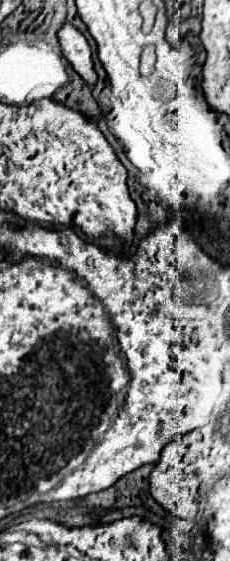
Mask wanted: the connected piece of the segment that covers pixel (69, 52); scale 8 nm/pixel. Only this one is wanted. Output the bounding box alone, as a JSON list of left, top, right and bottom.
[58,22,96,86]

